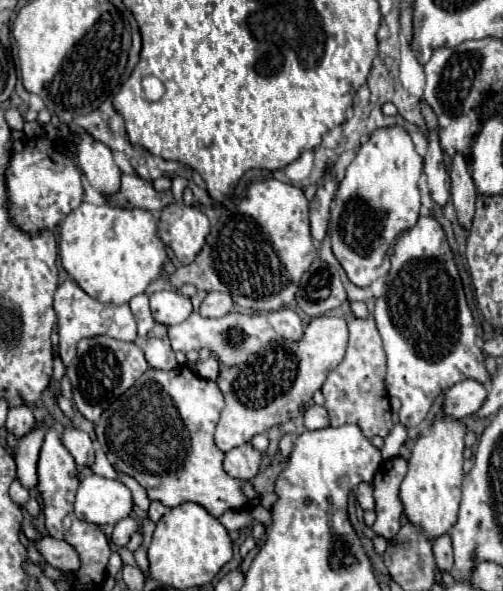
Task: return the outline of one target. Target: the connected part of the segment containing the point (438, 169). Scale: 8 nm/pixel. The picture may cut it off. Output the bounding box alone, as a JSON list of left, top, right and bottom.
[423,102,449,208]

